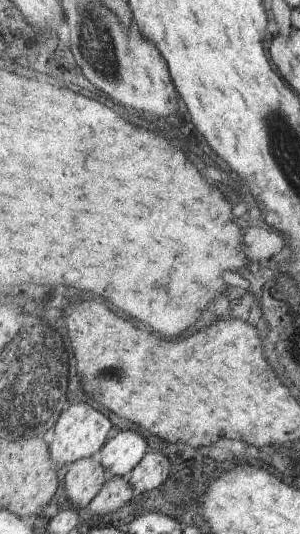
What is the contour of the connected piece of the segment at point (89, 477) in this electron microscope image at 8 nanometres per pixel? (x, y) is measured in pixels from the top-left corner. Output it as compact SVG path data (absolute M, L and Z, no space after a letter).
M98 457L76 461L65 475L65 495L74 508L87 510L108 479L110 474Z

